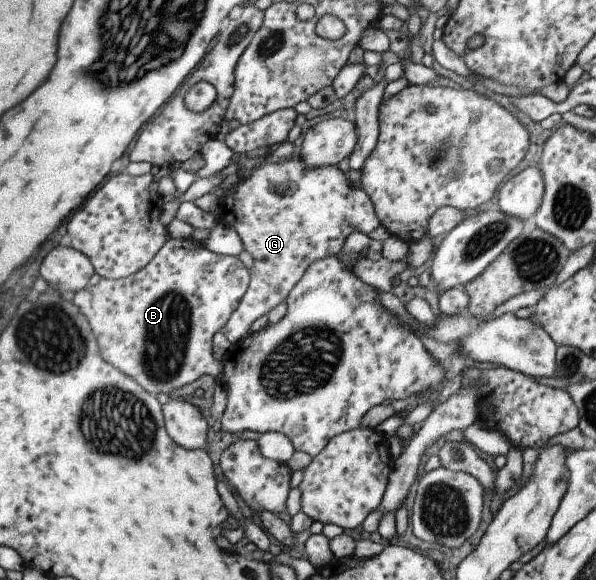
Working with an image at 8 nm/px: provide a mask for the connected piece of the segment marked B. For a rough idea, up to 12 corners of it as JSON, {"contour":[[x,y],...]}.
{"contour":[[172,239],[72,302],[102,360],[169,394],[222,365],[239,259]]}

